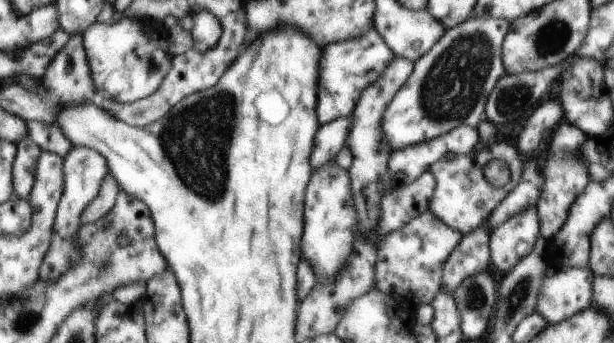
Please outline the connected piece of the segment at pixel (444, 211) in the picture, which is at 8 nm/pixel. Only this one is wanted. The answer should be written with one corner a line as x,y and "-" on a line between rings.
504,139
496,140
488,147
490,154
498,160
503,160
509,166
511,179
505,187
496,188
486,181
483,167
476,163
474,154
451,156
440,159
429,167
435,178
436,186
429,210
432,211
440,220
443,220
450,228
458,229
462,234
471,233
492,214
492,211
514,190
514,187
521,181
523,166
525,165
524,156
517,146
505,142

